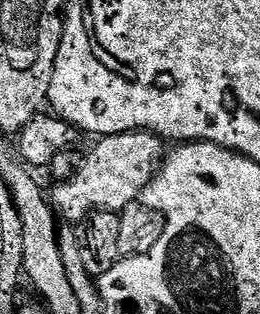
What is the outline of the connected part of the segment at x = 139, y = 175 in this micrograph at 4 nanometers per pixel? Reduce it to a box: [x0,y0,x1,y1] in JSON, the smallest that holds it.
[50,133,166,223]

